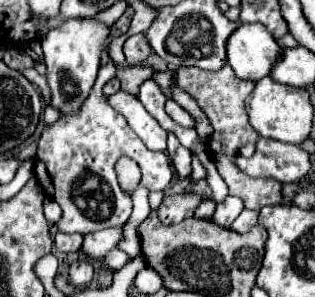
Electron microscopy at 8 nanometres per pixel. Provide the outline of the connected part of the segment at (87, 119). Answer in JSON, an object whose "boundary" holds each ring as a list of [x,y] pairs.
{"boundary":[[[114,63],[100,67],[96,83],[86,103],[82,103],[82,111],[78,111],[78,115],[62,115],[54,125],[44,127],[38,141],[34,175],[46,195],[62,207],[62,217],[56,223],[58,231],[62,233],[88,235],[92,231],[118,227],[128,221],[132,213],[132,201],[120,189],[114,171],[114,165],[120,157],[130,157],[138,163],[142,169],[140,183],[146,183],[148,191],[164,191],[172,179],[168,155],[150,151],[130,129],[126,119],[106,103],[102,85],[114,75]]]}

